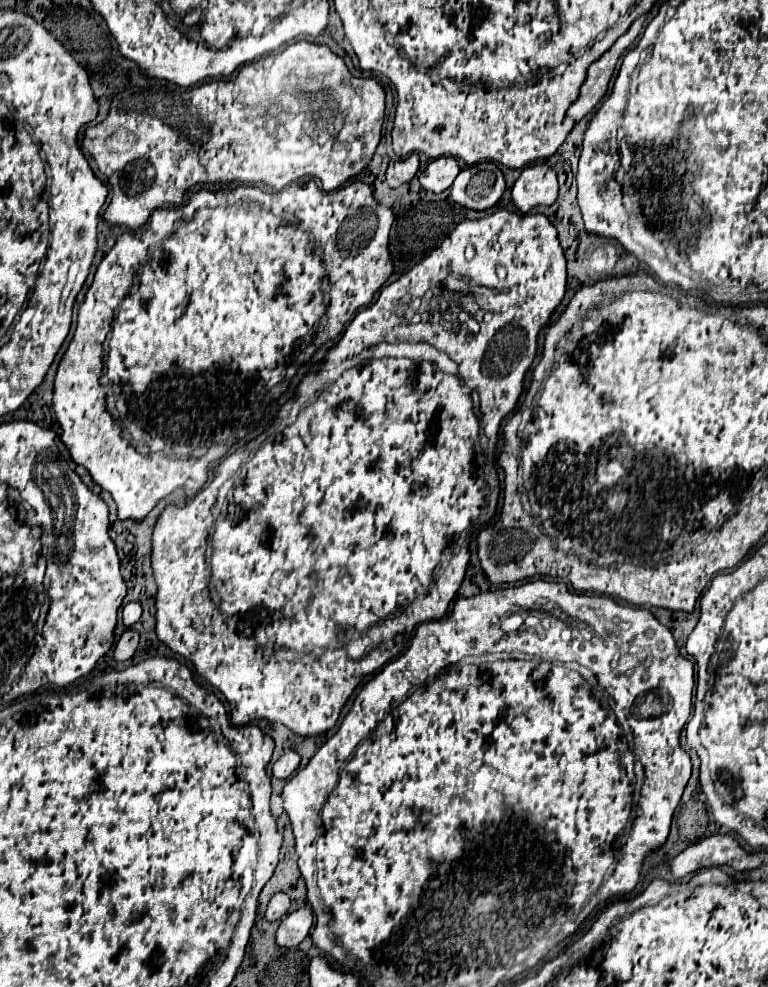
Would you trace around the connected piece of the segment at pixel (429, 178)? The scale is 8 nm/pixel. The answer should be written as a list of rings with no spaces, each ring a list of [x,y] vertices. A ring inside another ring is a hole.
[[[440,157],[434,159],[422,173],[420,173],[420,185],[426,191],[434,191],[434,193],[442,193],[446,191],[452,181],[456,179],[456,175],[460,173],[460,165],[454,157]]]

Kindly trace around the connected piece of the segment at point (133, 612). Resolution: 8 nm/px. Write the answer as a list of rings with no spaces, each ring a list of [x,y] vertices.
[[[128,603],[128,605],[124,605],[124,609],[122,609],[122,619],[124,619],[124,625],[134,625],[138,619],[140,619],[140,615],[142,615],[142,607],[140,607],[140,603]]]

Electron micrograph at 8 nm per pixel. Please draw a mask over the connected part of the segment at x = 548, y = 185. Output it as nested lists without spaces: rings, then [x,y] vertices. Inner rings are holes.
[[[530,165],[512,187],[512,201],[520,213],[538,205],[552,205],[558,199],[558,177],[548,165]]]

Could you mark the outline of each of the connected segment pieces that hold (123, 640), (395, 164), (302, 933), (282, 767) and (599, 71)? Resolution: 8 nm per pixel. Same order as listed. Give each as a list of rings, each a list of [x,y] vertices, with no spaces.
[[[126,629],[120,637],[120,641],[114,647],[114,659],[116,661],[126,661],[134,655],[138,647],[138,631],[136,629]]]
[[[410,155],[406,159],[392,159],[390,165],[388,165],[388,171],[386,171],[386,181],[390,187],[400,187],[402,183],[408,183],[416,171],[420,167],[420,161],[418,161],[418,155]]]
[[[298,907],[296,911],[288,913],[282,923],[280,929],[276,933],[276,941],[280,947],[296,947],[308,933],[312,927],[312,911],[308,907]]]
[[[286,751],[274,765],[272,765],[272,775],[278,779],[288,779],[300,765],[300,755],[296,751]]]
[[[650,12],[641,15],[630,27],[630,31],[626,35],[622,35],[610,51],[606,51],[596,63],[592,63],[592,67],[588,69],[588,77],[580,89],[580,97],[572,103],[572,107],[568,109],[568,117],[572,117],[574,121],[580,121],[584,115],[588,115],[598,103],[600,99],[606,95],[608,91],[608,83],[612,79],[614,67],[620,59],[620,55],[628,49],[628,45],[638,37],[638,33],[643,31],[643,25]]]

